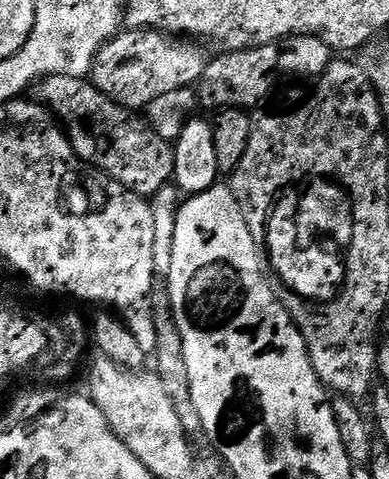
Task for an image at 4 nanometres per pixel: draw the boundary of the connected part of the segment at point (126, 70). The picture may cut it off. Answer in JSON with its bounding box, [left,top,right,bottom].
[91,28,207,112]

